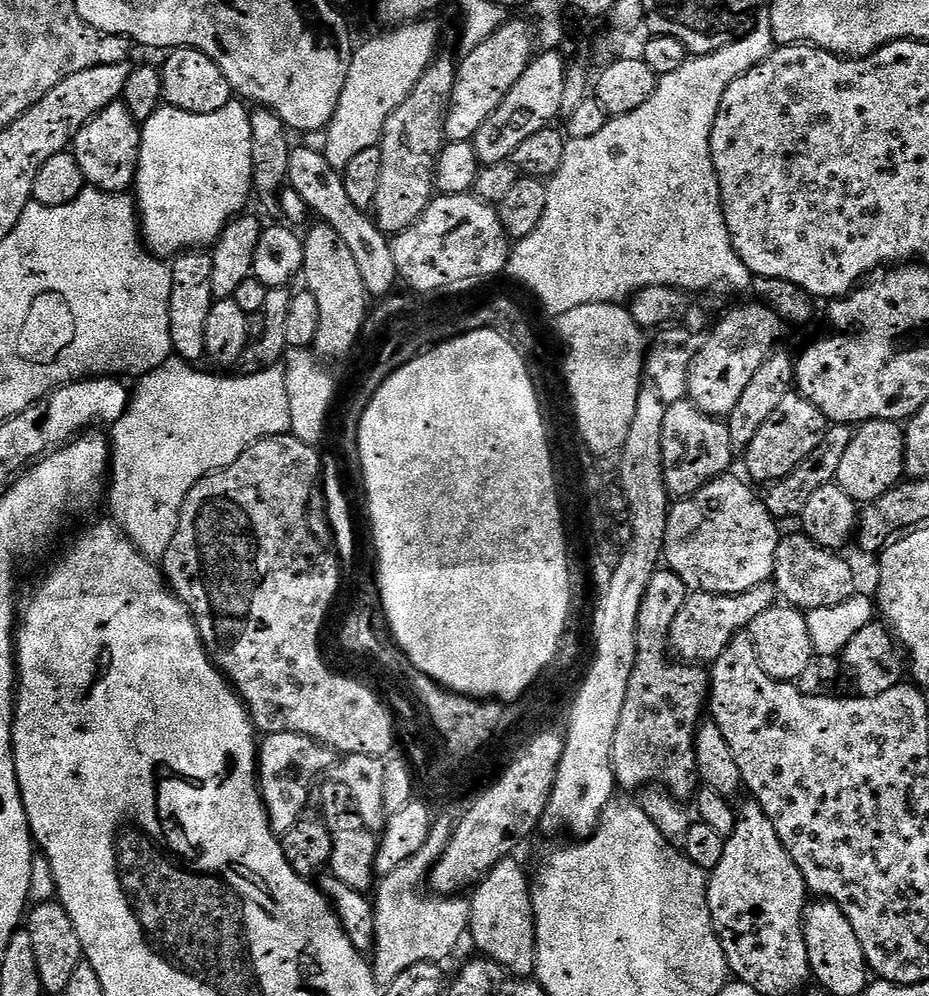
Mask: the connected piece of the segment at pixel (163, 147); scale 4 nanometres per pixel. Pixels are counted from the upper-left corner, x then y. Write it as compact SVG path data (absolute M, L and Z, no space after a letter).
M233 102L214 114L190 114L161 106L140 130L140 165L136 168L134 199L138 209L142 243L157 258L175 258L181 252L204 250L215 245L224 227L245 211L253 195L250 112Z

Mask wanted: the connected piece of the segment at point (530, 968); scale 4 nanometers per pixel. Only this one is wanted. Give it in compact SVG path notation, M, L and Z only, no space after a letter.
M508 857L498 862L490 874L486 876L471 893L468 915L468 936L473 944L487 959L502 965L511 975L521 978L531 977L536 969L536 919L534 918L533 900L531 894L531 879L515 857Z

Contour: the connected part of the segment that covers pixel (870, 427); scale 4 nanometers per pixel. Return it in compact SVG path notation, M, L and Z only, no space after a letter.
M867 420L852 433L850 447L838 466L835 483L857 502L871 502L905 479L905 429L895 420Z

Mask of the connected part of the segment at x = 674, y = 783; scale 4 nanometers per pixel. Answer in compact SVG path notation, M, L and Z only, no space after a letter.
M658 570L650 578L650 586L642 598L640 621L636 627L634 674L630 674L630 686L626 690L626 702L622 706L622 718L618 718L612 747L612 769L621 789L640 790L645 786L659 786L679 802L691 801L698 791L694 758L696 730L702 723L710 700L710 676L701 665L691 662L671 664L668 661L668 627L672 625L672 616L682 610L689 594L690 589L684 585L682 578L678 578L678 574L670 570Z

